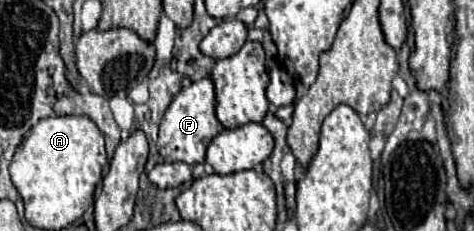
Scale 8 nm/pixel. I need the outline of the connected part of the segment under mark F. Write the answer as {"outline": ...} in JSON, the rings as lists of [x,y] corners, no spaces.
{"outline":[[[199,79],[191,83],[189,87],[181,89],[179,95],[171,101],[167,107],[163,121],[159,125],[159,141],[157,149],[163,161],[183,161],[187,165],[203,163],[207,145],[213,137],[217,137],[223,131],[223,125],[215,117],[215,93],[213,93],[213,81],[211,79]]]}

